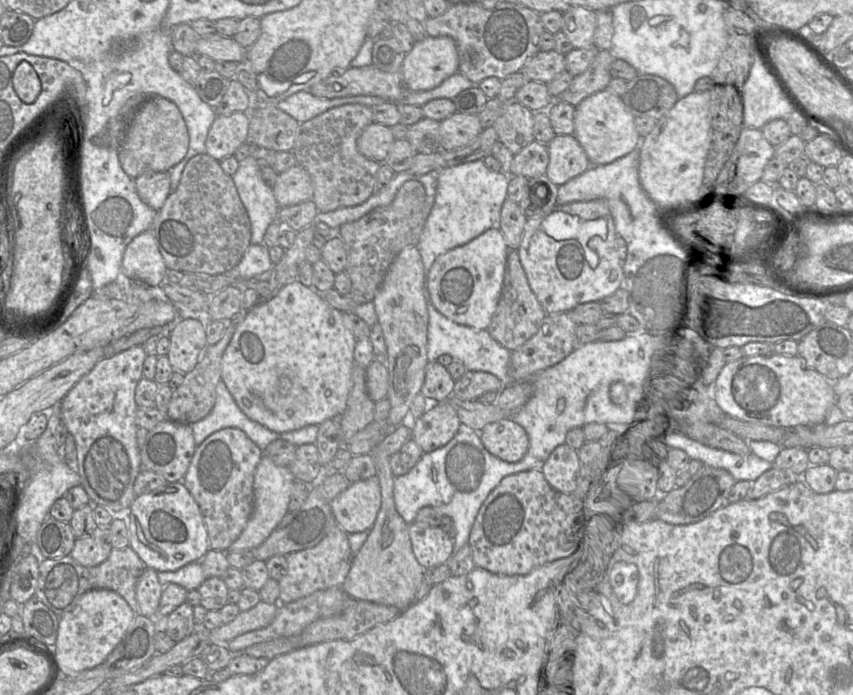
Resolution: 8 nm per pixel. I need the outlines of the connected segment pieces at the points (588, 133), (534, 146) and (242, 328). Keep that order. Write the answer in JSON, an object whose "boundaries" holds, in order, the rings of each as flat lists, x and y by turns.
{"boundaries":[[[604,89,575,106,573,135,591,164,609,164,639,147,643,137,637,132,634,120,635,117,627,110,621,96]],[[534,140,514,155,510,167,510,175,521,175,527,178,545,175,548,163,549,153,547,144]],[[294,280,283,286,276,296,270,300,260,300,249,309,244,319,236,326,233,337,226,347,222,358,221,378,234,397,239,408,252,420,264,425,276,433,299,430,310,425,320,425,329,419,339,419,347,407,347,401,353,386,354,348,356,337,344,320,344,313,330,306,322,294,312,287,306,287,300,281]]]}

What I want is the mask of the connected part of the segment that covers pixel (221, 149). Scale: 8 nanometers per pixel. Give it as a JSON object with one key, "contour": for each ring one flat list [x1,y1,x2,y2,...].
{"contour":[[234,112,228,116,217,116,206,138,206,153,217,161,235,154,237,149,248,142,249,112]]}

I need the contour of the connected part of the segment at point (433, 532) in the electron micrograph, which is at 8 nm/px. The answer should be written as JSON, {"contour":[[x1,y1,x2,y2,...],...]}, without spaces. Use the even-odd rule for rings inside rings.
{"contour":[[413,522,409,535,414,555,425,569,447,563,453,555,454,541,440,526]]}

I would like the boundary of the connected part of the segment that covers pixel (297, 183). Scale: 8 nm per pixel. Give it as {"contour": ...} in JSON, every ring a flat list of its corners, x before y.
{"contour":[[300,165,278,174,273,193,280,208,294,206,313,198,313,184]]}

